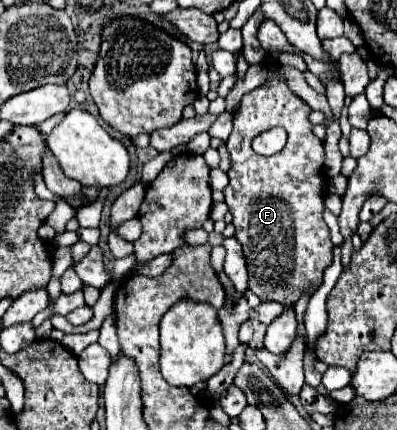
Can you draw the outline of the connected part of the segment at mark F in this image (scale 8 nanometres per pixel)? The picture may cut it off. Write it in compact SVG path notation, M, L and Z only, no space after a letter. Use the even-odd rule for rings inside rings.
M269 63L267 83L245 93L239 109L233 113L233 131L227 139L231 167L227 171L229 185L223 189L225 203L233 213L235 237L243 245L249 269L249 289L261 301L277 301L281 305L293 305L301 293L309 285L321 285L321 273L327 265L331 265L333 243L329 239L329 229L323 221L323 141L313 135L313 123L309 121L309 113L313 111L301 97L297 97L287 81L281 77L281 67L277 63ZM283 127L289 135L287 145L273 157L257 155L251 149L251 141L255 135L271 129Z

